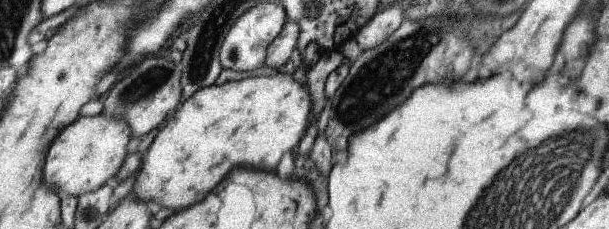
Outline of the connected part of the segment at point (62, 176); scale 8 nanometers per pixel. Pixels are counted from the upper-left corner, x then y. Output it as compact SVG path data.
M100 112L90 117L78 117L78 121L74 121L66 129L62 129L62 133L52 141L52 145L50 145L48 153L46 153L44 179L59 195L59 199L64 196L78 197L96 191L104 184L106 179L110 179L116 174L131 146L130 128L122 118L118 119L118 117L112 117L110 114Z

